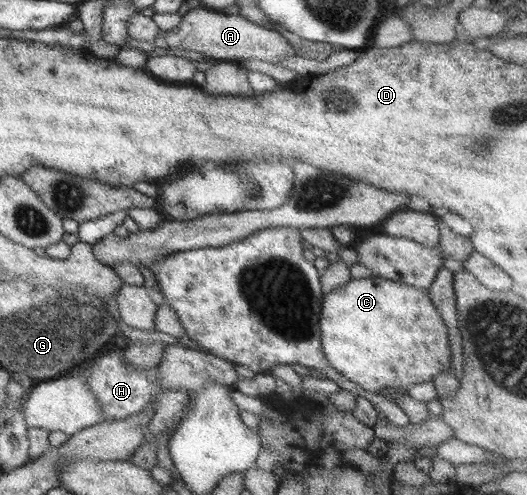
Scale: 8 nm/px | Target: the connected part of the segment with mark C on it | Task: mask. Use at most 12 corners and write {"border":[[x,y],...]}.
{"border":[[378,277],[325,295],[329,365],[380,393],[451,367],[427,292]]}

